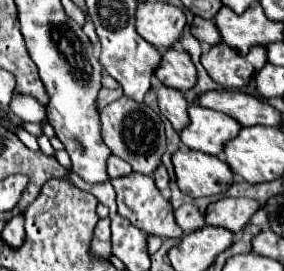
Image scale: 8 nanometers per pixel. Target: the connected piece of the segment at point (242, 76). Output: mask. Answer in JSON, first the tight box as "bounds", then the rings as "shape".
{"bounds":[201,43,267,89],"shape":[[[219,43],[211,47],[209,53],[201,55],[201,63],[215,83],[225,89],[239,89],[263,69],[267,63],[267,49],[257,45],[243,57],[229,45]]]}

